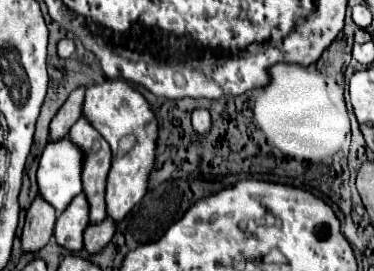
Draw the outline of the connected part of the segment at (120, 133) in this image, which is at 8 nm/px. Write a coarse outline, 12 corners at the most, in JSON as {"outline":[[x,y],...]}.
{"outline":[[124,79],[88,87],[82,113],[112,147],[118,223],[148,191],[158,119]]}

